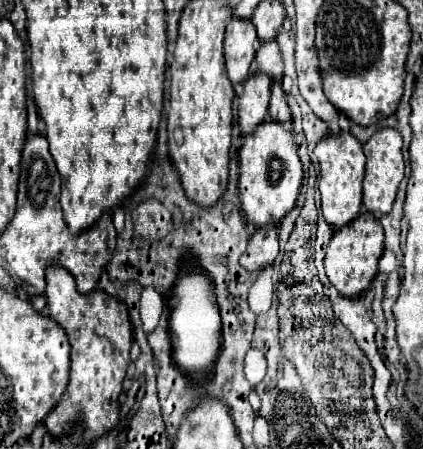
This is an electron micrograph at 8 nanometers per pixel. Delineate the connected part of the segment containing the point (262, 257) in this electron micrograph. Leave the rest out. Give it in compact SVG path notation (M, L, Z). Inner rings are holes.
M268 226L268 230L256 230L248 242L246 252L240 258L240 266L258 272L274 262L278 256L278 226Z

